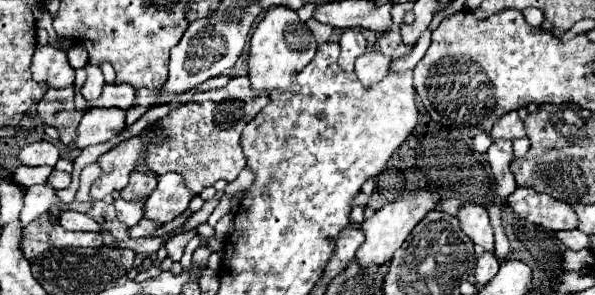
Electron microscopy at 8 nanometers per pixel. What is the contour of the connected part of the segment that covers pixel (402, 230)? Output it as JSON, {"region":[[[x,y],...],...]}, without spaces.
{"region":[[[417,191],[401,201],[387,203],[385,207],[375,211],[375,215],[371,219],[365,219],[361,223],[361,231],[365,233],[365,243],[355,253],[355,259],[359,261],[359,269],[365,269],[369,265],[383,265],[383,263],[391,261],[393,253],[401,247],[401,243],[411,233],[411,229],[427,215],[427,211],[431,211],[437,205],[437,201],[439,201],[437,193]]]}

